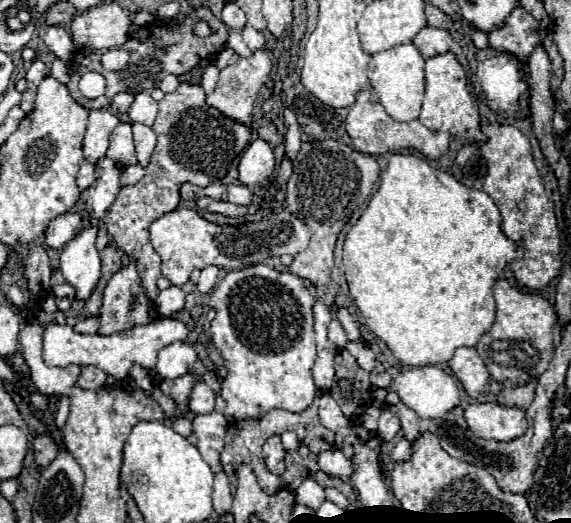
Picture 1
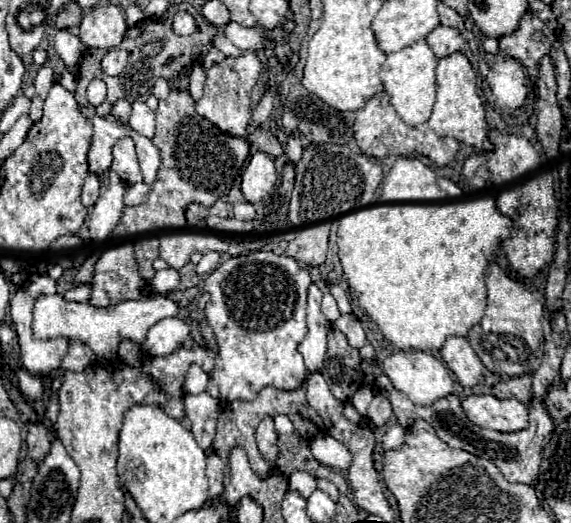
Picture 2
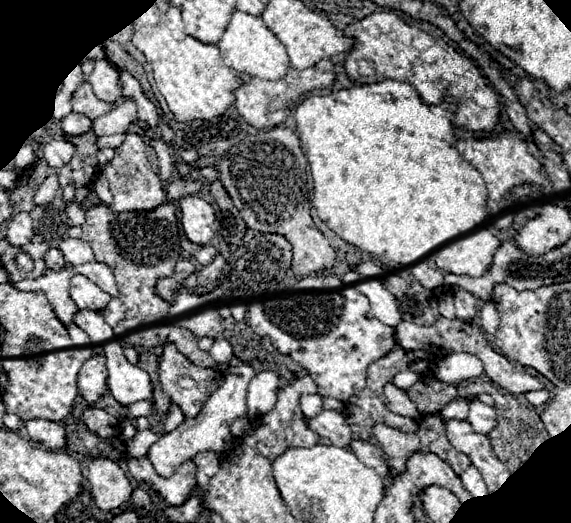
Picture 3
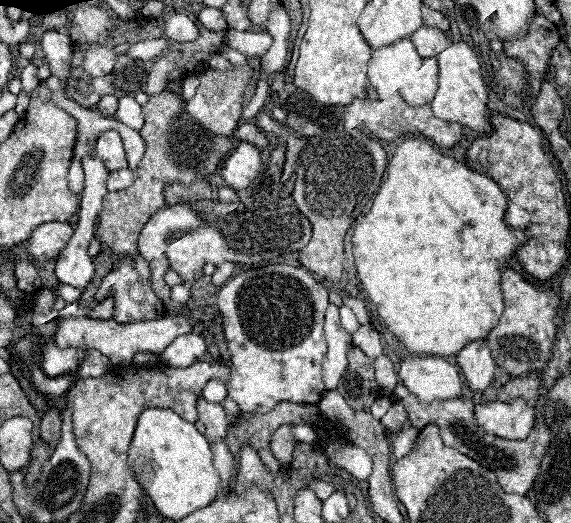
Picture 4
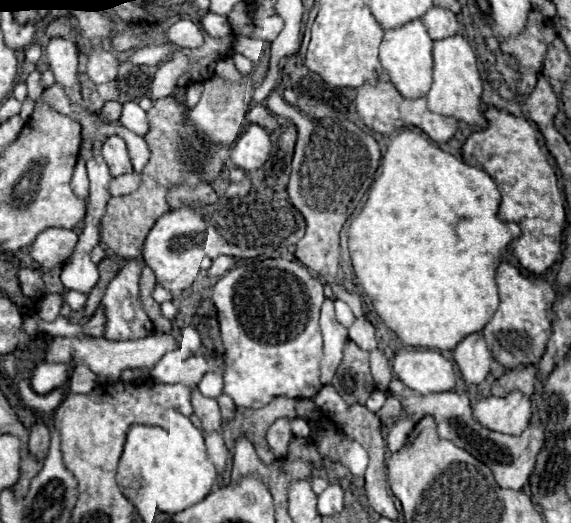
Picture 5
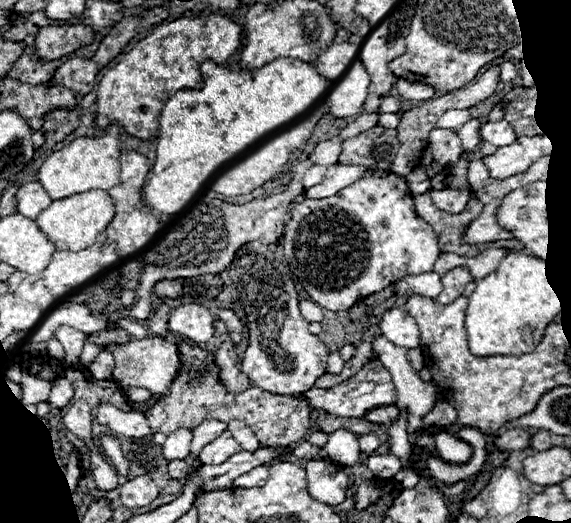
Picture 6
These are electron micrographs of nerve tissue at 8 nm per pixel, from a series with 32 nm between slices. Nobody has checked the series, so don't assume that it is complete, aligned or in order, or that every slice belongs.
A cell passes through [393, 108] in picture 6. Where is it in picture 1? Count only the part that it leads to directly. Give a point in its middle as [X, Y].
[389, 426]

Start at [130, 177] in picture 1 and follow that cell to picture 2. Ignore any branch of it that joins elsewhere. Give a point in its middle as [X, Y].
[137, 195]

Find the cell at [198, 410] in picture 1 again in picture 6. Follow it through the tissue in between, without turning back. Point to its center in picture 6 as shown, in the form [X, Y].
[429, 284]

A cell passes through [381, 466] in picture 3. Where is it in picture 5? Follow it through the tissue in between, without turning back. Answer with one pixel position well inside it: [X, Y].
[218, 452]

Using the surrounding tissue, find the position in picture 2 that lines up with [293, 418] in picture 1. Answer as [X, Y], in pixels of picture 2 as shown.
[284, 398]

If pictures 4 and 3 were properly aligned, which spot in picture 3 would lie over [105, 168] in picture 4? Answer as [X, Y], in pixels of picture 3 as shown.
[93, 311]

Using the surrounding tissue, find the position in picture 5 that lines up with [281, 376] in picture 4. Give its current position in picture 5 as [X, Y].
[276, 370]

